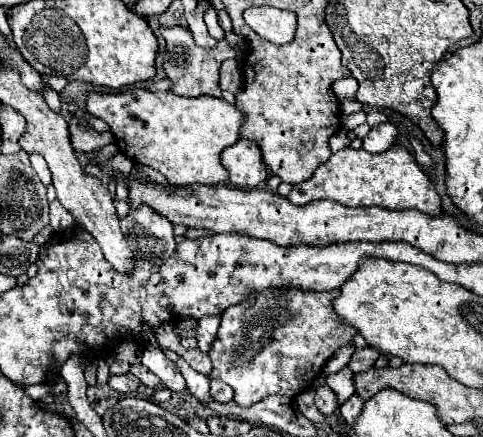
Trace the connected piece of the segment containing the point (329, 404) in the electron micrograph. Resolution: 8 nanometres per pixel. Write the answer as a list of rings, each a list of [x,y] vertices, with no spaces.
[[[328,386],[316,388],[314,404],[316,404],[316,408],[318,408],[324,416],[332,416],[334,410],[338,408],[338,404],[336,404],[336,394],[334,394],[332,388],[328,388]]]

